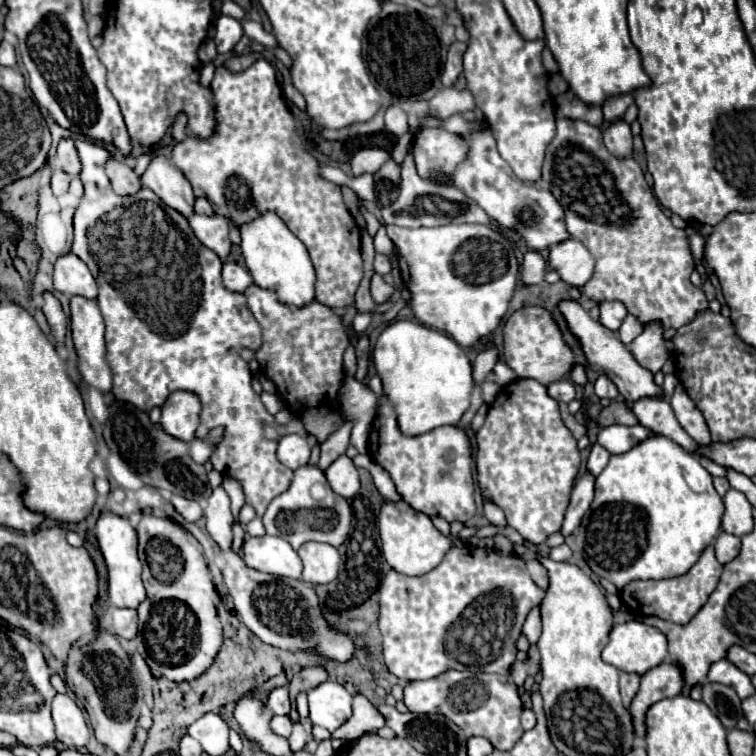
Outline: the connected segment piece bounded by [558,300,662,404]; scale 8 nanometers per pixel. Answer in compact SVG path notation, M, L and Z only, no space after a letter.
M560 300L558 302L558 310L560 314L564 316L566 324L568 324L568 330L578 338L580 346L582 346L582 352L588 360L588 366L598 372L598 374L606 374L614 384L616 388L620 390L620 394L626 398L626 402L636 402L644 396L662 396L662 388L654 384L652 380L652 372L648 372L646 368L642 368L634 356L630 354L630 350L614 336L612 330L604 328L600 322L592 320L588 316L588 312L576 302L576 300Z

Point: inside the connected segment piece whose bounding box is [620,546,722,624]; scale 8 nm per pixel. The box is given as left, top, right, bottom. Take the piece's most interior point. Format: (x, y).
(678, 599)

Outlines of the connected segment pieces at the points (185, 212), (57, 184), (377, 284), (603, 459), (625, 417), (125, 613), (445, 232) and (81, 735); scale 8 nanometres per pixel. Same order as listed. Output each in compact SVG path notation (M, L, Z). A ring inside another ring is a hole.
M156 154L142 174L142 186L150 188L166 206L178 210L182 216L188 218L194 212L192 186L170 158Z
M54 170L54 172L52 172L52 192L54 192L56 196L64 194L64 192L68 190L70 180L72 180L72 178L70 178L68 174L64 174L64 170Z
M374 274L374 276L372 276L372 282L370 282L370 294L372 294L372 298L374 298L376 304L386 302L386 300L392 296L392 292L394 292L394 288L392 288L390 284L386 284L386 282L382 280L380 274Z
M594 444L592 452L590 452L590 458L588 458L588 464L586 464L588 472L598 476L604 470L604 466L608 464L608 458L610 458L610 452L604 450L600 444Z
M612 400L606 408L602 408L602 422L600 422L600 426L610 426L610 424L634 426L634 424L638 424L638 418L634 416L632 408L626 402Z
M116 608L114 610L114 632L122 638L136 638L138 632L138 616L136 610L128 610L128 608Z
M446 224L446 226L438 226L438 228L400 228L400 226L386 226L386 232L390 236L390 240L394 242L394 246L398 248L398 264L400 264L400 274L402 274L402 282L406 284L406 288L412 294L412 310L414 316L428 328L434 330L442 330L446 334L450 334L462 348L470 348L474 346L478 340L484 340L490 336L490 332L500 324L502 316L506 314L508 302L514 294L516 282L518 282L518 262L514 258L514 252L510 248L510 242L496 230L492 230L486 224Z
M56 694L52 702L52 718L56 726L56 740L66 748L78 750L88 744L90 730L88 724L76 706L76 702L66 694Z

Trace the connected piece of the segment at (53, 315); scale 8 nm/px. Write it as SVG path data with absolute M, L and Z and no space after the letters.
M44 292L42 294L42 312L50 324L50 330L56 338L56 346L62 346L64 344L64 334L66 334L66 314L62 310L62 304L60 300L52 294L52 292Z

